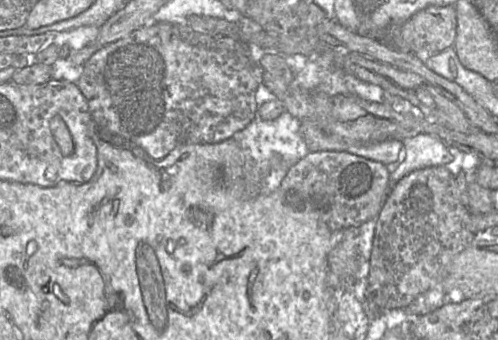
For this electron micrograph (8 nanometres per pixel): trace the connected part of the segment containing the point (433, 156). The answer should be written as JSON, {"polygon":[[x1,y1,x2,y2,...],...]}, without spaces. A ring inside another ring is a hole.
{"polygon":[[417,135,401,142,405,149,405,159,390,173,391,188,415,170,444,166,456,176,459,172,473,172,482,162,478,156,449,148,441,140,430,135]]}

